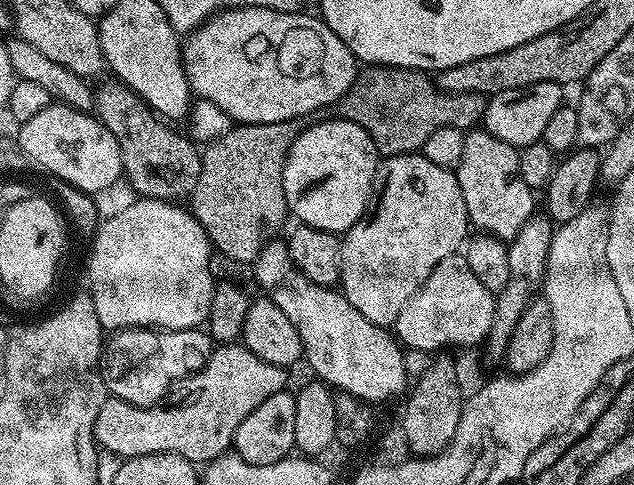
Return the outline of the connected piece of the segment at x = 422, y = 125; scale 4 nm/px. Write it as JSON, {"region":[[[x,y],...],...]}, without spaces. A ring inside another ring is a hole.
{"region":[[[368,66],[356,75],[354,84],[336,102],[334,114],[358,124],[374,140],[377,155],[410,154],[419,151],[430,132],[438,128],[469,131],[484,120],[488,98],[478,92],[451,94],[441,90],[423,70],[397,66]]]}

